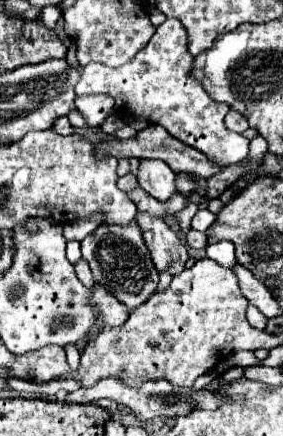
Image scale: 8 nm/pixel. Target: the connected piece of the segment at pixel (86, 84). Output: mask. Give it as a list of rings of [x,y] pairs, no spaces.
[[[166,19],[150,39],[150,43],[136,53],[136,57],[122,67],[108,67],[108,65],[98,65],[90,63],[82,67],[82,77],[76,85],[76,95],[92,95],[92,93],[106,93],[116,101],[116,111],[122,117],[144,117],[152,119],[152,123],[162,125],[172,137],[180,139],[182,143],[202,151],[214,165],[226,167],[242,161],[248,155],[248,139],[228,131],[224,125],[224,115],[230,111],[226,103],[214,103],[214,99],[202,89],[200,81],[192,75],[190,71],[190,53],[186,49],[186,31],[182,29],[180,21]]]

